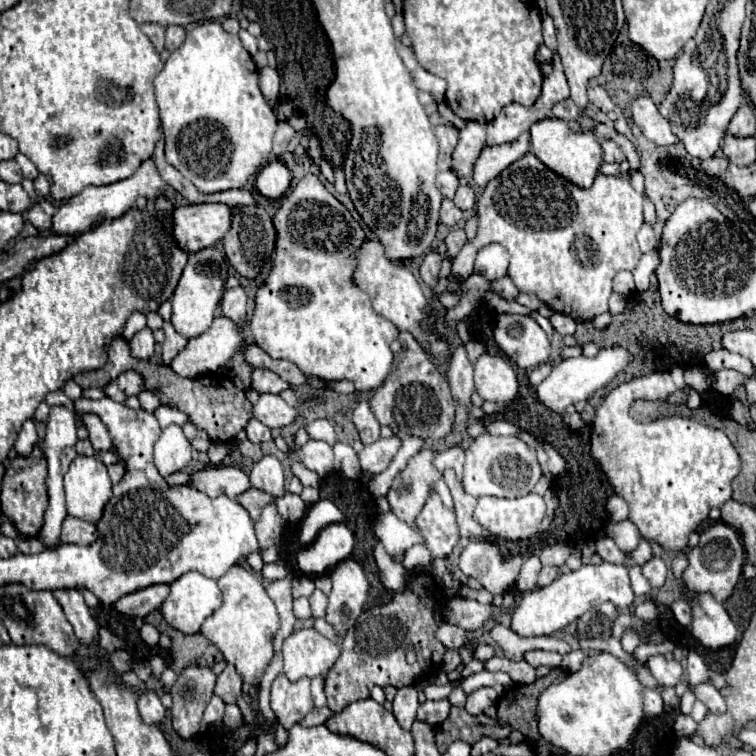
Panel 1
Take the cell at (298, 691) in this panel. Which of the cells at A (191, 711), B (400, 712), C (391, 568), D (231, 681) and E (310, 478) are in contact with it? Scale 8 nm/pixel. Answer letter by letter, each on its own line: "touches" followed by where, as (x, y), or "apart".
A: apart
B: apart
C: apart
D: apart
E: apart

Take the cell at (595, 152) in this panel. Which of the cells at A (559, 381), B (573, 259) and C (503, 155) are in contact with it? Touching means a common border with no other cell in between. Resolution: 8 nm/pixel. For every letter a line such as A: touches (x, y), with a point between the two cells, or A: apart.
A: apart
B: touches (562, 175)
C: touches (529, 140)

